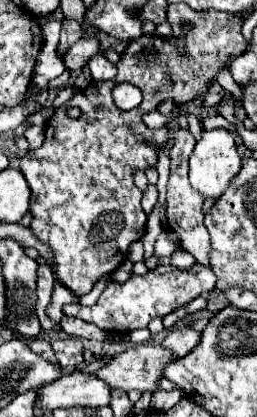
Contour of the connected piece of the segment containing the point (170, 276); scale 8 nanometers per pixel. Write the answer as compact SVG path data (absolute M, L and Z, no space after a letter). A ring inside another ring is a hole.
M197 263L197 265L193 265L193 269L185 269L185 271L181 271L173 265L165 265L159 269L151 269L143 277L131 275L125 283L113 281L107 285L101 299L95 305L91 305L91 307L83 307L79 303L65 305L63 313L69 317L79 317L87 323L95 323L99 329L103 329L107 333L127 335L135 329L147 327L151 319L165 317L167 313L173 313L175 309L197 299L199 295L209 295L215 289L215 281L217 281L215 273L201 263ZM159 269L163 269L163 273Z

